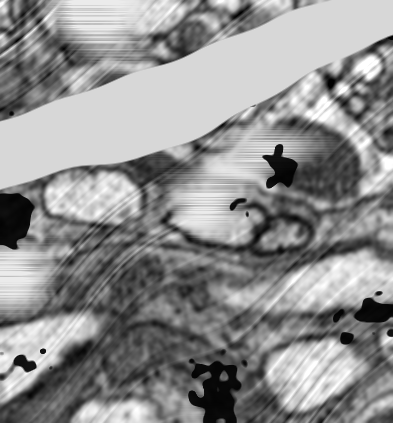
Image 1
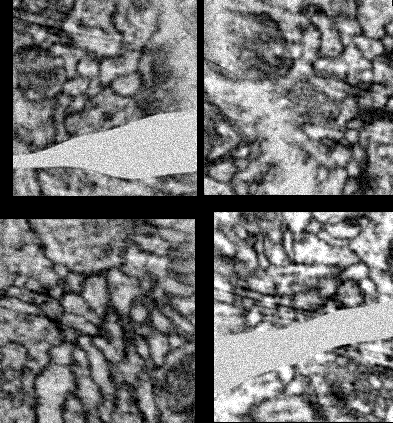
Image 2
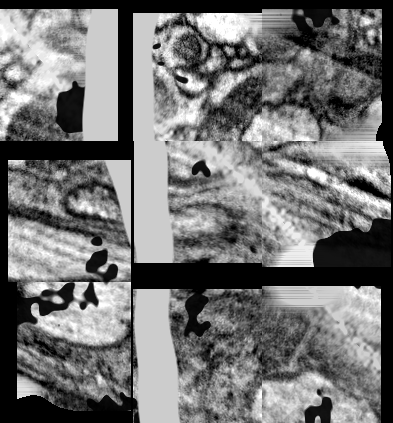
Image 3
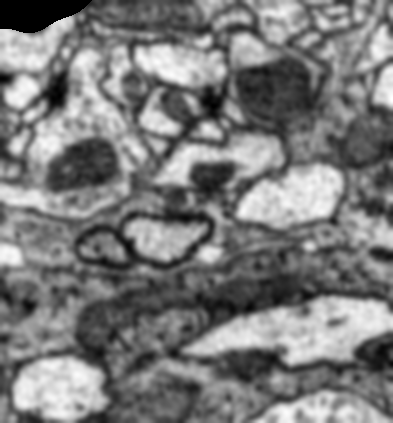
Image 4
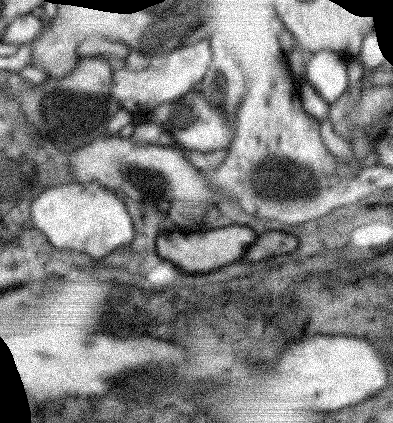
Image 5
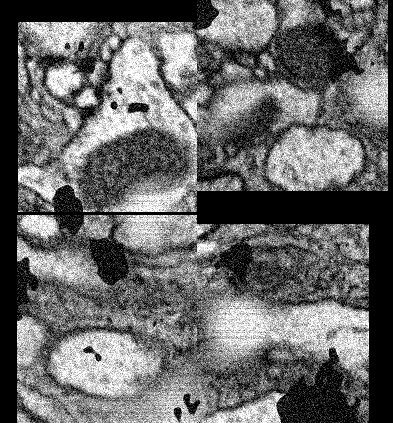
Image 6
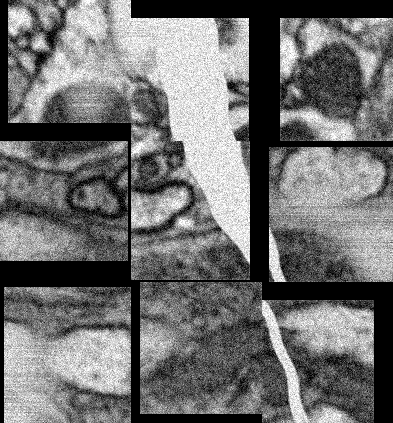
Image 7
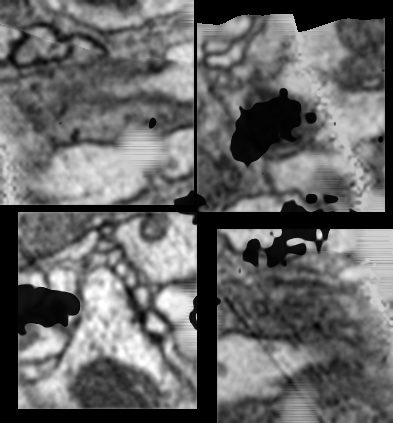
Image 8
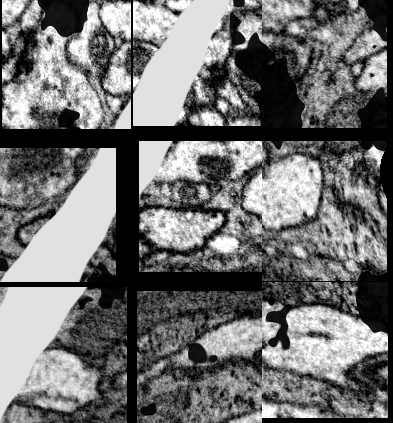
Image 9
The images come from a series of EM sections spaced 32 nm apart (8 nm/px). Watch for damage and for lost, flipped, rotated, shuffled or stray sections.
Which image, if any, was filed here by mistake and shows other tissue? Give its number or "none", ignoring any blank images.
2

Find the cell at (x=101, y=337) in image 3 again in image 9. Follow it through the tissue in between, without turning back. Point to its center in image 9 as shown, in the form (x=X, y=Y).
(x=51, y=379)

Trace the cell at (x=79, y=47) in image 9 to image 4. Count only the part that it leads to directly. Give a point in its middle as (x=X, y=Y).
(x=126, y=84)

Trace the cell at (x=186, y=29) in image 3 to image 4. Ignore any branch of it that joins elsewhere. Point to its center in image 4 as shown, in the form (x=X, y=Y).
(x=169, y=111)

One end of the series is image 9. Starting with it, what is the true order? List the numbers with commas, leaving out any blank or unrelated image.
9, 4, 5, 8, 6, 7, 1, 3

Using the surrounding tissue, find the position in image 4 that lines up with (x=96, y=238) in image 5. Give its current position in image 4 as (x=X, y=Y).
(x=279, y=214)

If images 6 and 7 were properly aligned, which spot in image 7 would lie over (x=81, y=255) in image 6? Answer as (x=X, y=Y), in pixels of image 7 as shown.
(x=24, y=224)

